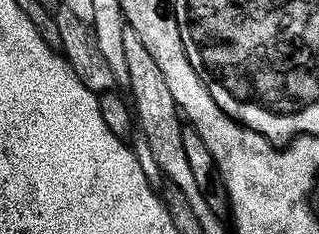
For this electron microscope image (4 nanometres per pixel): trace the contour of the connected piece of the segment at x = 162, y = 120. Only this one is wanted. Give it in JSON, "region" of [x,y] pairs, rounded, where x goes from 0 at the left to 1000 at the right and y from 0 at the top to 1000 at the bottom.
{"region":[[[404,120],[389,137],[389,214],[398,308],[392,376],[411,393],[411,432],[423,444],[423,517],[436,530],[426,534],[429,560],[455,577],[455,611],[467,611],[467,645],[480,645],[480,679],[492,679],[492,714],[505,714],[511,756],[571,816],[580,850],[605,868],[611,902],[652,915],[636,816],[618,799],[618,765],[605,765],[605,714],[592,714],[592,662],[580,662],[580,628],[567,611],[577,556],[567,470],[549,453],[549,427],[517,359],[517,333],[505,325],[505,299],[492,286],[480,235],[467,235],[455,184],[442,184],[442,167],[429,167],[429,150]]]}

